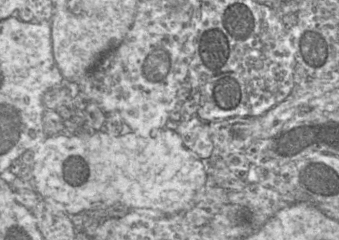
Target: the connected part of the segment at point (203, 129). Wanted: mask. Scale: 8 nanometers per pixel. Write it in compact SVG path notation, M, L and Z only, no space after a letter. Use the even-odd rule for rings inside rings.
M196 115L180 123L169 119L165 128L175 130L185 148L201 160L208 160L217 153L209 134L209 124Z

